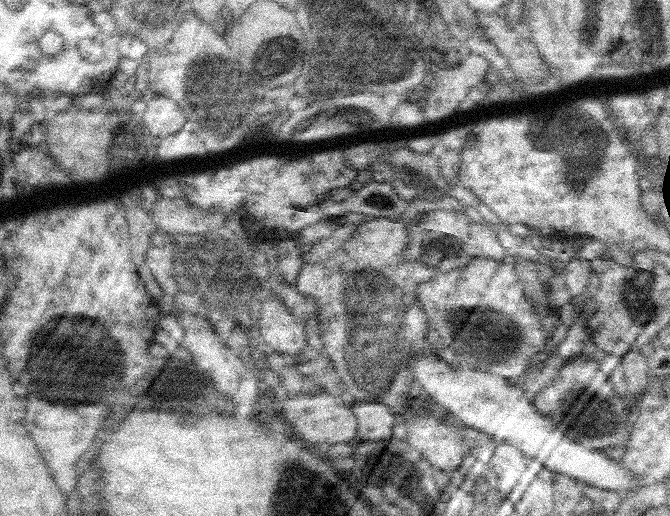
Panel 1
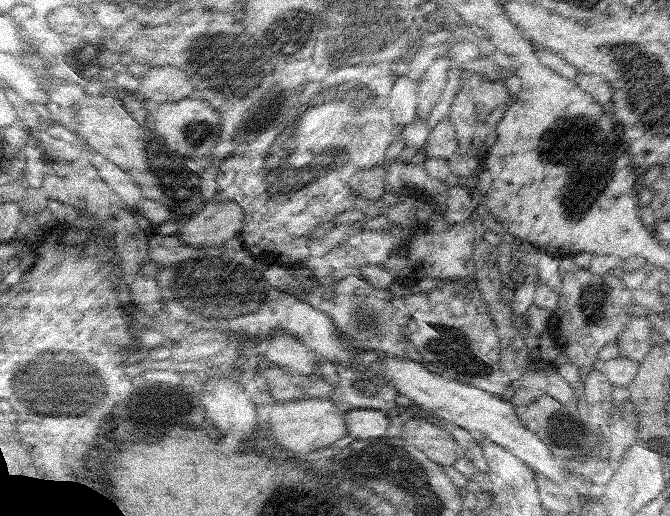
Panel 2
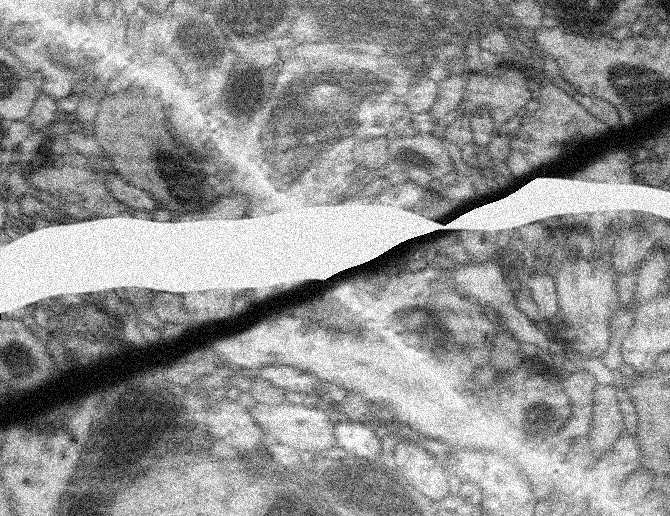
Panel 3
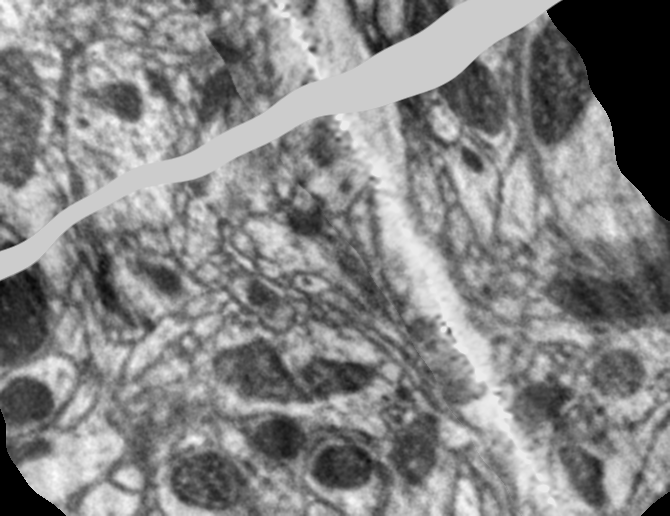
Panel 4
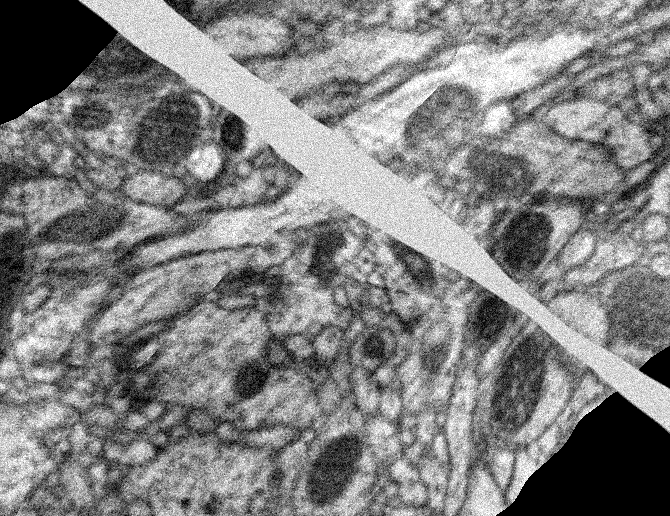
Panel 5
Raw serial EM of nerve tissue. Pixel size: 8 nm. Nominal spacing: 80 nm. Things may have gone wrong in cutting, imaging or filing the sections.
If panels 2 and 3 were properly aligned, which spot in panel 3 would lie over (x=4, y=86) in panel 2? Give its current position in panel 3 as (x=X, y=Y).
(x=36, y=75)

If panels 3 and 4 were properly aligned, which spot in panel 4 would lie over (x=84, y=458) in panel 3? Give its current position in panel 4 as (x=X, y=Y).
(x=636, y=321)

